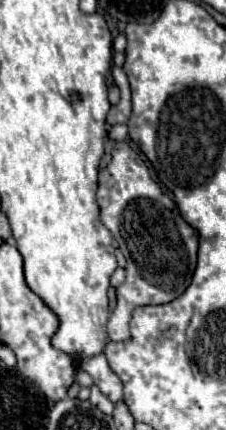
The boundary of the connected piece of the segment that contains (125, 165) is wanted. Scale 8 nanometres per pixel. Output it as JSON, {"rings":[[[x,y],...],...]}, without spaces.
{"rings":[[[116,141],[112,161],[98,173],[96,201],[102,225],[110,229],[128,261],[126,281],[116,289],[118,305],[106,325],[110,339],[126,341],[134,307],[168,303],[190,285],[196,269],[198,233],[180,217],[176,203],[152,181],[146,163],[126,141]]]}

